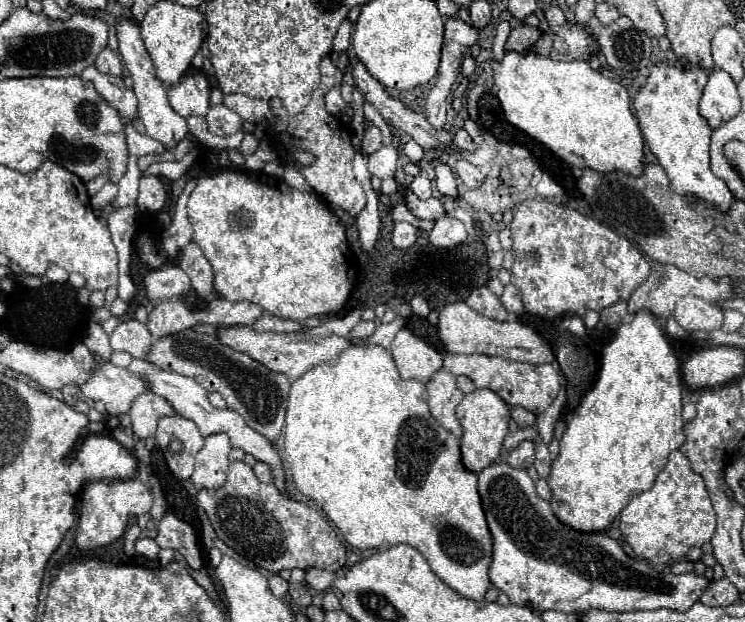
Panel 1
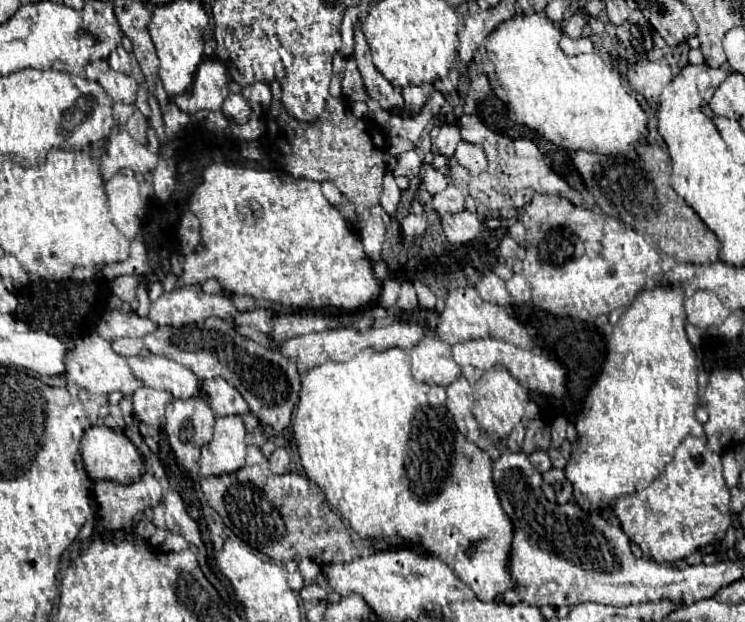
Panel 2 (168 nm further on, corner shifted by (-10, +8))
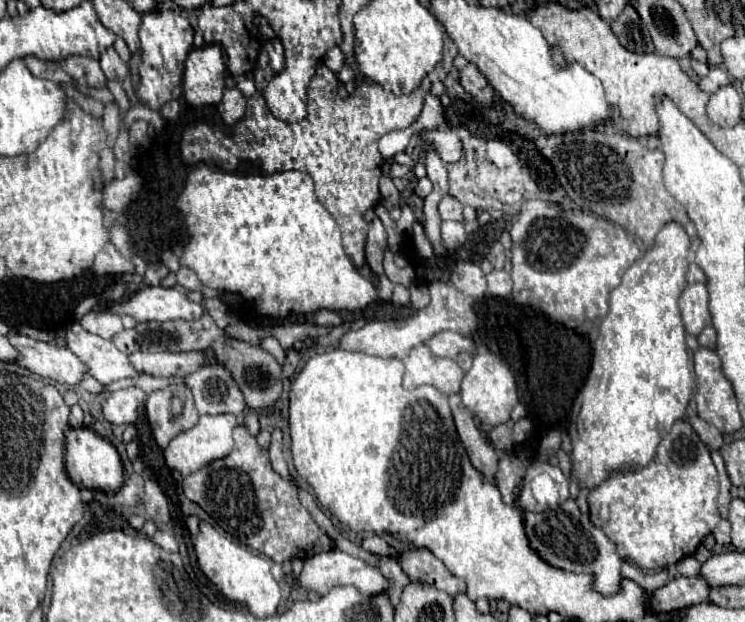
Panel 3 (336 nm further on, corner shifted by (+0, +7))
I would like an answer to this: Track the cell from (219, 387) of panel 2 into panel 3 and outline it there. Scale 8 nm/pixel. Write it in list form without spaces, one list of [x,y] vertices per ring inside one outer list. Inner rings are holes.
[[[213,364],[213,366],[203,366],[203,368],[195,370],[195,372],[189,374],[189,376],[183,376],[183,378],[179,378],[179,376],[153,378],[153,376],[145,374],[145,378],[137,378],[137,382],[129,382],[129,378],[127,378],[127,380],[117,380],[117,382],[113,382],[113,384],[107,386],[107,392],[117,392],[117,390],[127,388],[127,386],[133,386],[133,384],[141,386],[147,394],[151,394],[151,392],[155,392],[155,390],[163,390],[163,388],[169,386],[169,384],[185,384],[185,386],[189,386],[191,392],[193,392],[195,406],[197,406],[197,412],[199,412],[199,414],[223,414],[223,412],[229,412],[229,414],[241,416],[243,410],[245,410],[245,400],[243,400],[241,390],[237,390],[237,386],[235,386],[231,374],[229,374],[223,366],[217,366],[217,364]]]

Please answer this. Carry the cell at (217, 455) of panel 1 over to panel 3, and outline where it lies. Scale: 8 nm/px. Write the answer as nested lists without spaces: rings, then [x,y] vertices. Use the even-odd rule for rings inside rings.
[[[233,414],[201,416],[197,426],[193,426],[193,430],[187,430],[185,434],[179,434],[177,438],[173,438],[173,442],[169,442],[169,446],[165,448],[167,466],[181,472],[183,476],[189,476],[193,472],[201,470],[203,466],[229,456],[233,450],[233,428],[237,424],[239,424],[237,416],[233,416]]]

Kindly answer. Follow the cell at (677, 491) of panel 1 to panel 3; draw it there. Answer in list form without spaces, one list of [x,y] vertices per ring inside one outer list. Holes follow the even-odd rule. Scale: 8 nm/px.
[[[681,420],[661,440],[657,456],[649,466],[627,474],[613,474],[611,478],[607,478],[607,482],[589,492],[587,502],[591,522],[599,526],[609,538],[613,538],[621,558],[631,560],[639,568],[653,570],[653,568],[665,568],[667,564],[679,562],[681,558],[695,554],[703,538],[711,534],[721,520],[717,496],[719,496],[719,478],[715,464],[709,456],[709,450],[699,440],[695,430],[685,420]]]

